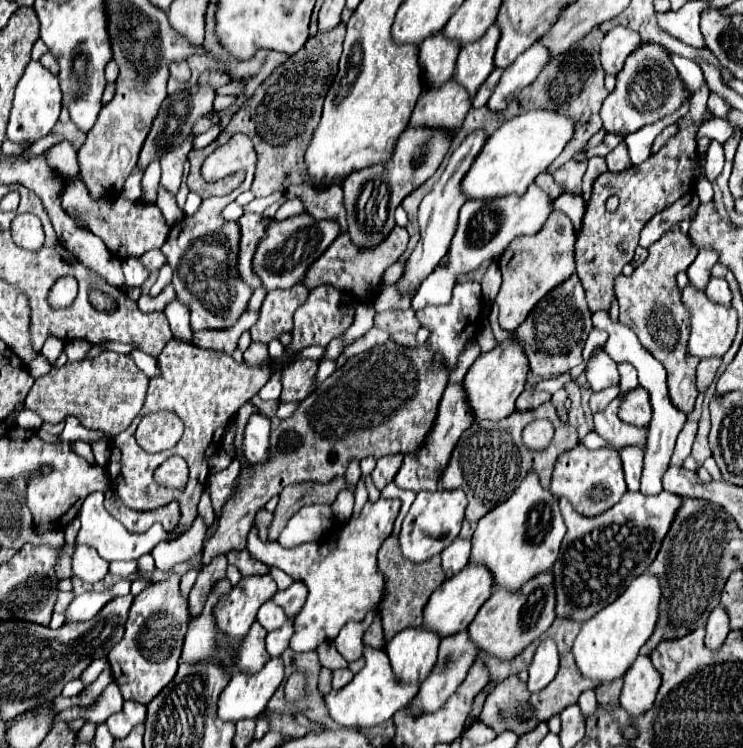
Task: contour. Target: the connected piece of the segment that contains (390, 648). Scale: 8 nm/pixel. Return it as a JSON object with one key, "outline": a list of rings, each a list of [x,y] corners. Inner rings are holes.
{"outline":[[[426,626],[408,628],[396,634],[386,646],[396,678],[406,684],[424,682],[436,664],[438,644],[440,636]]]}

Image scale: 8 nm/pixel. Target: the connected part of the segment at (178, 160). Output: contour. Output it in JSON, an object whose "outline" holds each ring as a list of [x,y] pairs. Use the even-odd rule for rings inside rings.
{"outline":[[[194,134],[190,138],[186,138],[186,142],[182,142],[180,146],[168,150],[168,154],[164,154],[164,158],[162,158],[162,180],[160,180],[160,184],[174,194],[180,188],[182,168],[184,168],[184,162],[188,158],[188,152],[192,150],[192,140],[194,140]]]}

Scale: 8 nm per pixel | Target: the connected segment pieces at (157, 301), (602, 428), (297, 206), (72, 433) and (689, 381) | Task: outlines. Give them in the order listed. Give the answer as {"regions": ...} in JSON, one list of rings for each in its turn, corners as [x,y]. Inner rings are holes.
{"regions":[[[[168,286],[158,298],[152,298],[148,294],[142,294],[142,298],[138,300],[138,308],[142,312],[162,312],[172,298],[174,298],[174,288]]],[[[620,394],[616,400],[612,400],[602,412],[596,412],[594,414],[594,432],[600,434],[604,440],[616,444],[616,446],[644,446],[646,442],[646,434],[648,430],[646,428],[638,428],[638,426],[632,426],[632,424],[624,424],[620,418],[618,418],[618,408],[620,408],[620,398],[624,398],[624,394]]],[[[286,200],[282,206],[280,206],[280,210],[276,212],[276,220],[286,220],[286,218],[290,218],[290,216],[296,216],[296,214],[302,214],[304,212],[304,206],[302,206],[302,202],[300,200]]],[[[70,416],[70,418],[66,420],[66,426],[64,426],[62,434],[60,434],[60,440],[66,440],[66,442],[74,442],[74,440],[92,442],[92,440],[100,440],[100,438],[104,438],[102,432],[96,432],[96,430],[88,430],[88,428],[84,428],[84,426],[80,424],[80,420],[74,418],[74,416]]],[[[676,224],[648,248],[648,258],[630,276],[616,278],[620,322],[634,330],[640,344],[654,358],[658,358],[658,362],[662,362],[668,372],[670,400],[682,412],[690,412],[694,408],[694,400],[698,396],[696,366],[700,360],[688,354],[688,308],[682,304],[680,290],[676,286],[676,274],[686,270],[696,260],[696,256],[698,248],[690,236],[680,232],[680,224]]]]}

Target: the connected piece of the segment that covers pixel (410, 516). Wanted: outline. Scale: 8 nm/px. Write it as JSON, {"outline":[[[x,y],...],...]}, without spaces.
{"outline":[[[462,490],[418,492],[400,530],[400,544],[404,556],[412,562],[424,562],[434,554],[440,554],[458,536],[464,520],[464,510],[466,510],[466,494]]]}

